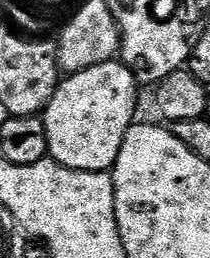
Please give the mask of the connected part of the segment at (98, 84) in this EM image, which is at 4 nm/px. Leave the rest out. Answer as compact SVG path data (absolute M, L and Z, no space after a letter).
M110 61L76 71L74 75L65 75L43 112L48 158L76 171L109 171L119 157L123 137L138 118L137 90L139 84L136 77L120 61Z

